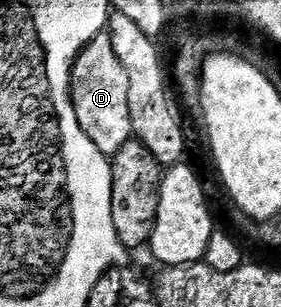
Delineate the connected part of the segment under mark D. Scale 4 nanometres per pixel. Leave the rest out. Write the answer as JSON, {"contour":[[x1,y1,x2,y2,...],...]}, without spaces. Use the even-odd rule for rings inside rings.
{"contour":[[100,33,75,58,71,69,71,103,89,142,97,145,100,153,108,157,118,155,133,139,129,85,130,77,114,53,109,34]]}

